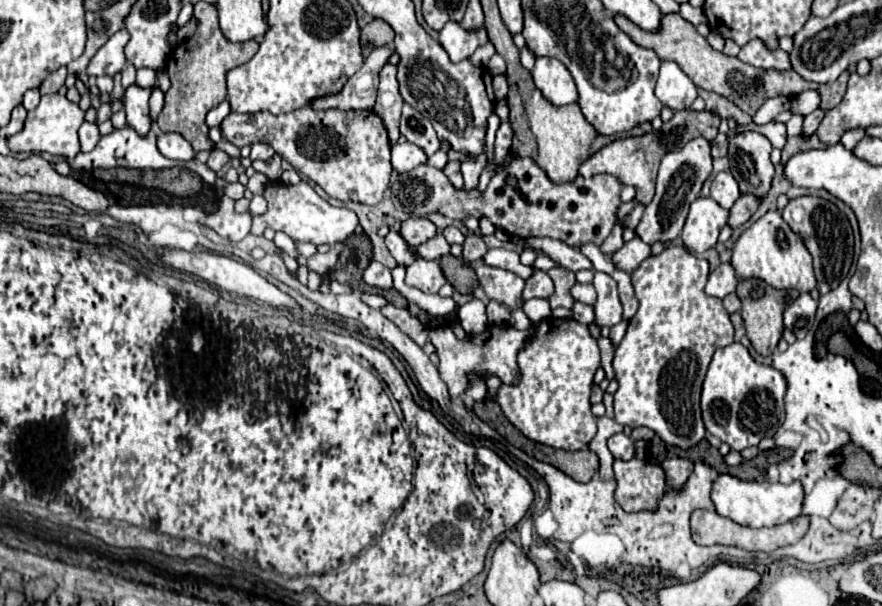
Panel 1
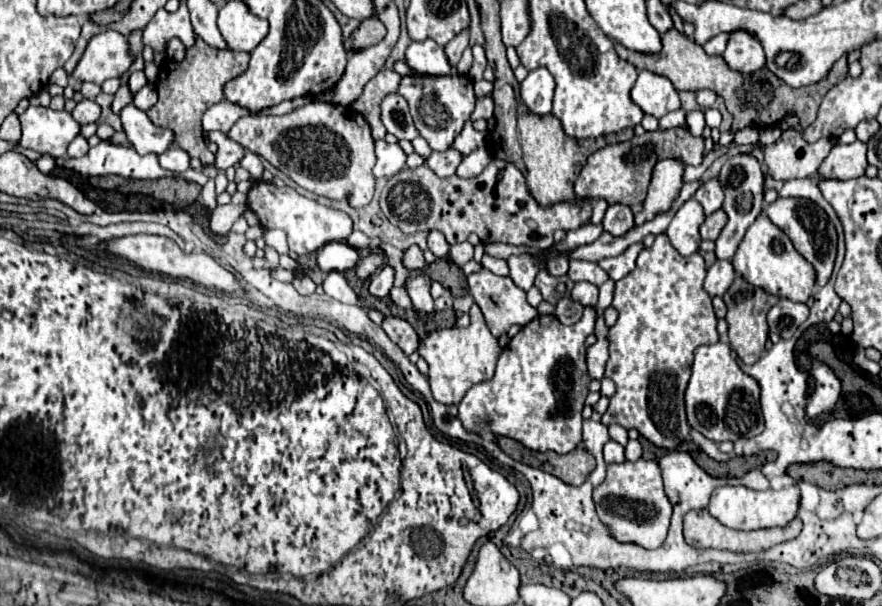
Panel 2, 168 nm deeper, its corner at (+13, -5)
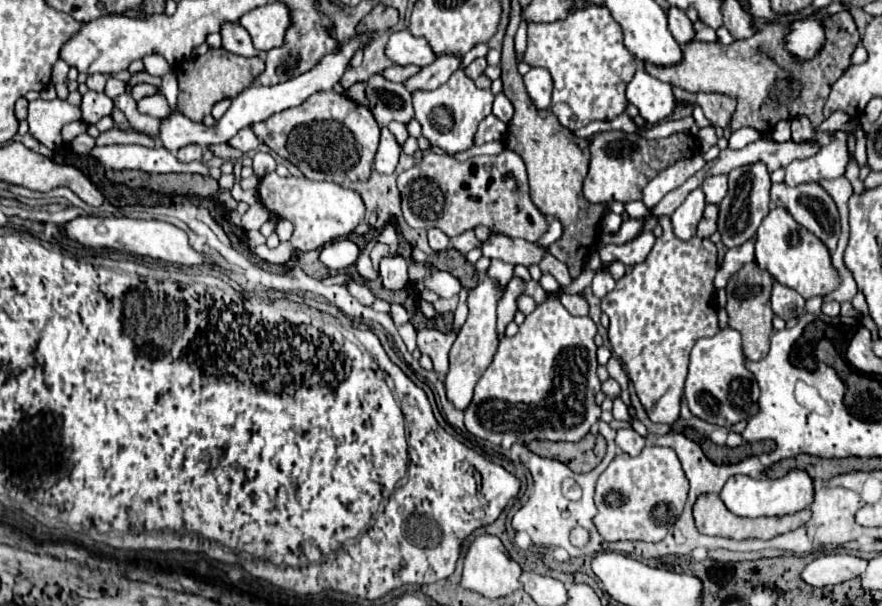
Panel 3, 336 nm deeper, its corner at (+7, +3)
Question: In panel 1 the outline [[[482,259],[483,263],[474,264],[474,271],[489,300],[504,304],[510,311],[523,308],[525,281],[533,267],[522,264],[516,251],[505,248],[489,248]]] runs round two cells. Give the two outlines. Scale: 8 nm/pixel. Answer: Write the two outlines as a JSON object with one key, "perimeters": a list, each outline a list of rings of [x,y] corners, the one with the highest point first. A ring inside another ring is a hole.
{"perimeters":[[[[489,248],[482,259],[486,265],[514,272],[514,274],[518,274],[518,276],[521,276],[525,281],[530,278],[533,272],[533,267],[522,264],[519,260],[519,254],[513,250]]],[[[476,262],[474,267],[479,287],[483,288],[489,300],[504,304],[510,311],[523,308],[526,282],[521,276],[486,263]]]]}

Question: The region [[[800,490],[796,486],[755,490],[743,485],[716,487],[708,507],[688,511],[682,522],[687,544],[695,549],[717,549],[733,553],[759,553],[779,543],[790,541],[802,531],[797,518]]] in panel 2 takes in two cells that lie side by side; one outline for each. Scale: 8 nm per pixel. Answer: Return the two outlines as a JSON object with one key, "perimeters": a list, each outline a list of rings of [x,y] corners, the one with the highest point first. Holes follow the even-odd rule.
{"perimeters":[[[[723,485],[716,487],[711,493],[710,501],[706,508],[709,510],[709,514],[725,527],[730,527],[736,531],[753,531],[787,526],[792,519],[797,518],[799,499],[800,490],[796,486],[755,490],[743,485]]],[[[707,508],[688,511],[682,522],[682,533],[687,544],[695,549],[717,549],[731,551],[733,553],[759,553],[759,551],[770,550],[779,543],[790,541],[799,536],[802,531],[801,519],[792,519],[787,526],[770,527],[768,529],[756,529],[753,531],[736,531],[725,527],[720,521],[709,514]]]]}

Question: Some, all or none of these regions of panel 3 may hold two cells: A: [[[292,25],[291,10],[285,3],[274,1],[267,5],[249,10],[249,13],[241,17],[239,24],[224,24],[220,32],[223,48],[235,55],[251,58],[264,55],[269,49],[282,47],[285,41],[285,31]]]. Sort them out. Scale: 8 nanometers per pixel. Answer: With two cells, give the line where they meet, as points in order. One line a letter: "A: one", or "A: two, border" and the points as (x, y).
A: two, border (239, 24), (246, 30), (252, 40), (252, 44), (261, 54)

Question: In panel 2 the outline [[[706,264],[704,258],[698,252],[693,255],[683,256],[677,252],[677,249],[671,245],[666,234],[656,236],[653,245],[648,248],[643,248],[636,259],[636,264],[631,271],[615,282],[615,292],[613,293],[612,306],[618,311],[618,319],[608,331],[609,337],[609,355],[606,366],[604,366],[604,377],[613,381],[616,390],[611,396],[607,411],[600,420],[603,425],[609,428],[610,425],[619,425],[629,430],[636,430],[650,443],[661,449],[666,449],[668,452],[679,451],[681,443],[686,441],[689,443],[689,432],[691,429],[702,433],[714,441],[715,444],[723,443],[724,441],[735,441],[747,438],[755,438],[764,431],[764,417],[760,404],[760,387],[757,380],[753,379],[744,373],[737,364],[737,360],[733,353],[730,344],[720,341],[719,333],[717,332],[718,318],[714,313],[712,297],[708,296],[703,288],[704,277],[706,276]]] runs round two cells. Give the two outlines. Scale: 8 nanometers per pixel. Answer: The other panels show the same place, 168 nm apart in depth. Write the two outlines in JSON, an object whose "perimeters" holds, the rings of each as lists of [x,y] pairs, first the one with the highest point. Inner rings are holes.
{"perimeters":[[[[662,234],[656,236],[651,247],[642,249],[633,271],[615,282],[612,306],[618,311],[618,319],[608,331],[609,355],[604,377],[613,381],[616,390],[600,421],[607,428],[615,424],[625,428],[627,433],[636,430],[650,443],[668,452],[679,451],[683,441],[689,443],[691,426],[687,422],[684,398],[695,351],[702,345],[713,345],[720,340],[712,297],[703,288],[705,266],[701,254],[680,255],[667,235]]],[[[720,340],[713,345],[702,345],[695,351],[684,398],[687,422],[691,429],[702,433],[715,444],[755,438],[764,431],[759,383],[744,373],[737,363],[730,344]]]]}

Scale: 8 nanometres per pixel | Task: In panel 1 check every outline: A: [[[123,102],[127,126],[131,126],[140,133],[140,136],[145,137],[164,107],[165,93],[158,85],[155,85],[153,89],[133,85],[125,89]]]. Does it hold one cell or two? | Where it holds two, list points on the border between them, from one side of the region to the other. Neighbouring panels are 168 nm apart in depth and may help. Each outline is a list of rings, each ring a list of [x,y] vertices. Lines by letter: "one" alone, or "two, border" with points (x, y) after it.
A: two, border (152, 89), (148, 98), (148, 111), (152, 121)

